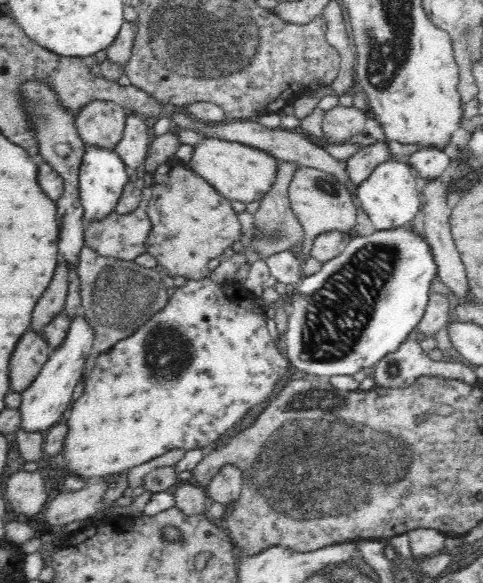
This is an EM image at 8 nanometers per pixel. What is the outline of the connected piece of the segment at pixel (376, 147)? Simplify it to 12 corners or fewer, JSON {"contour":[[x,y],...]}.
{"contour":[[375,143],[346,160],[346,172],[361,185],[380,161],[391,158]]}

